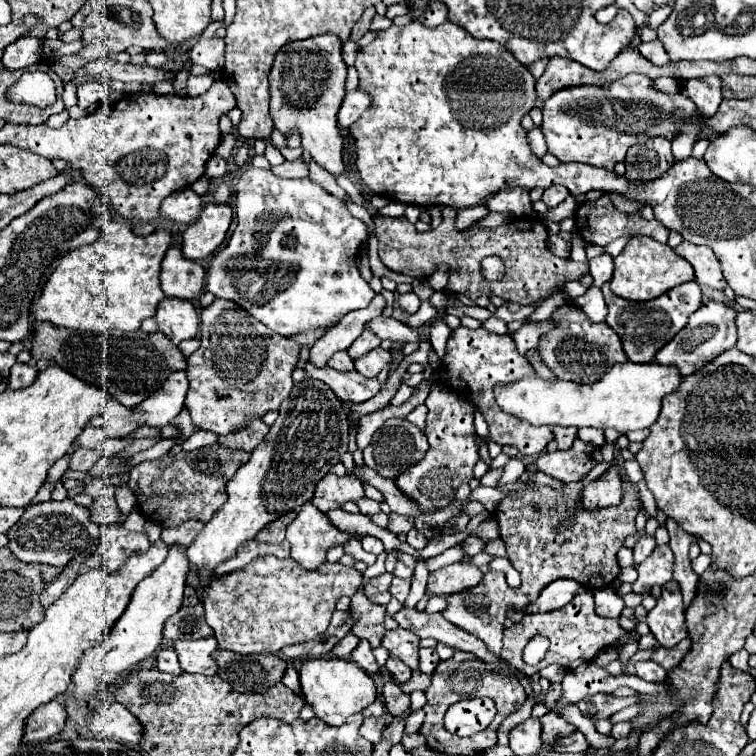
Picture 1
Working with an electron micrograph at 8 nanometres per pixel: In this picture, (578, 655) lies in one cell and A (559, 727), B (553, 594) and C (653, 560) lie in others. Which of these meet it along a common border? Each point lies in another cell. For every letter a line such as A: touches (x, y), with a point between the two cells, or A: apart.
A: apart
B: touches (557, 608)
C: apart

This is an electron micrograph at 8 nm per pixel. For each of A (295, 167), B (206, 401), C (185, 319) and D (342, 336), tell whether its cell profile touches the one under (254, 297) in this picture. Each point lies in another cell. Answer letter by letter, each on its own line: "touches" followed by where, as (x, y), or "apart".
A: touches (286, 177)
B: touches (241, 307)
C: apart
D: touches (351, 311)

